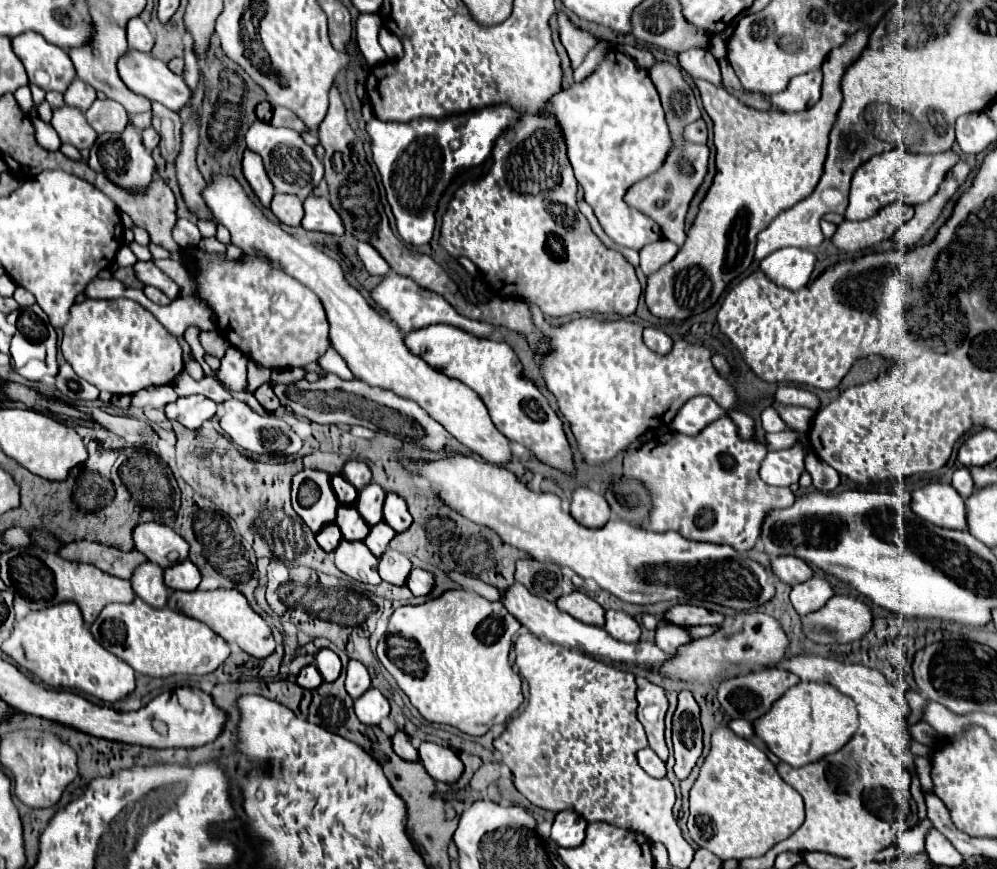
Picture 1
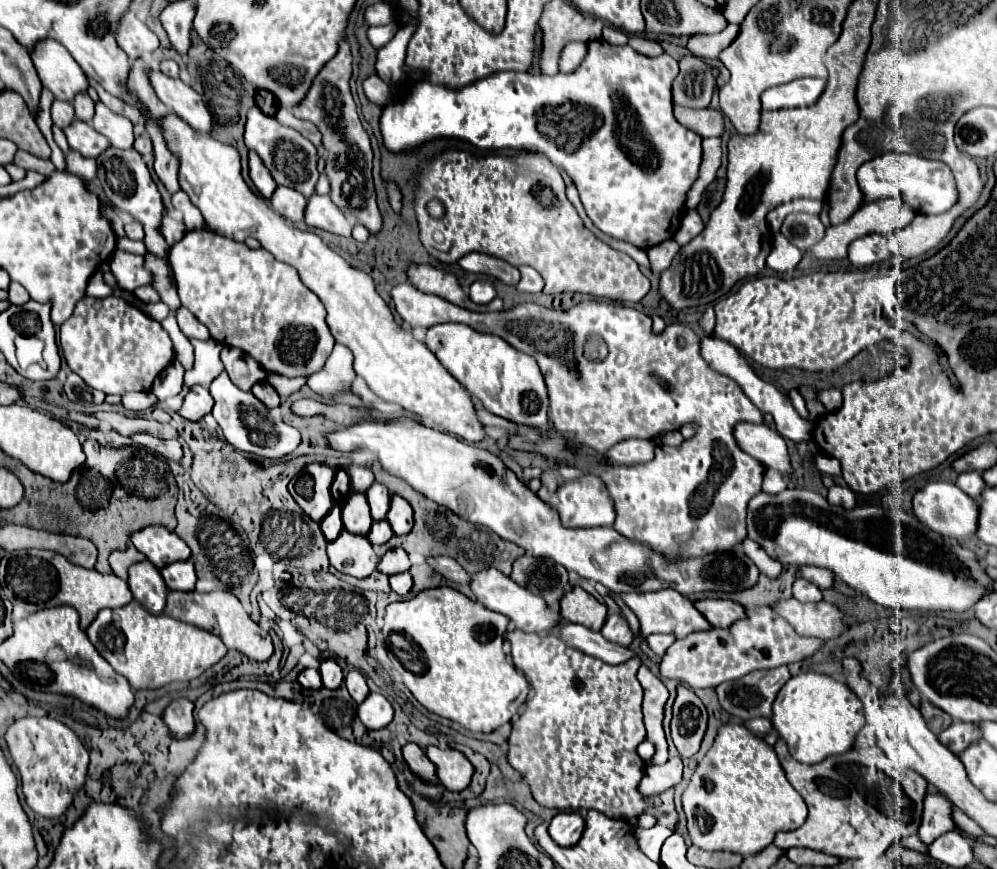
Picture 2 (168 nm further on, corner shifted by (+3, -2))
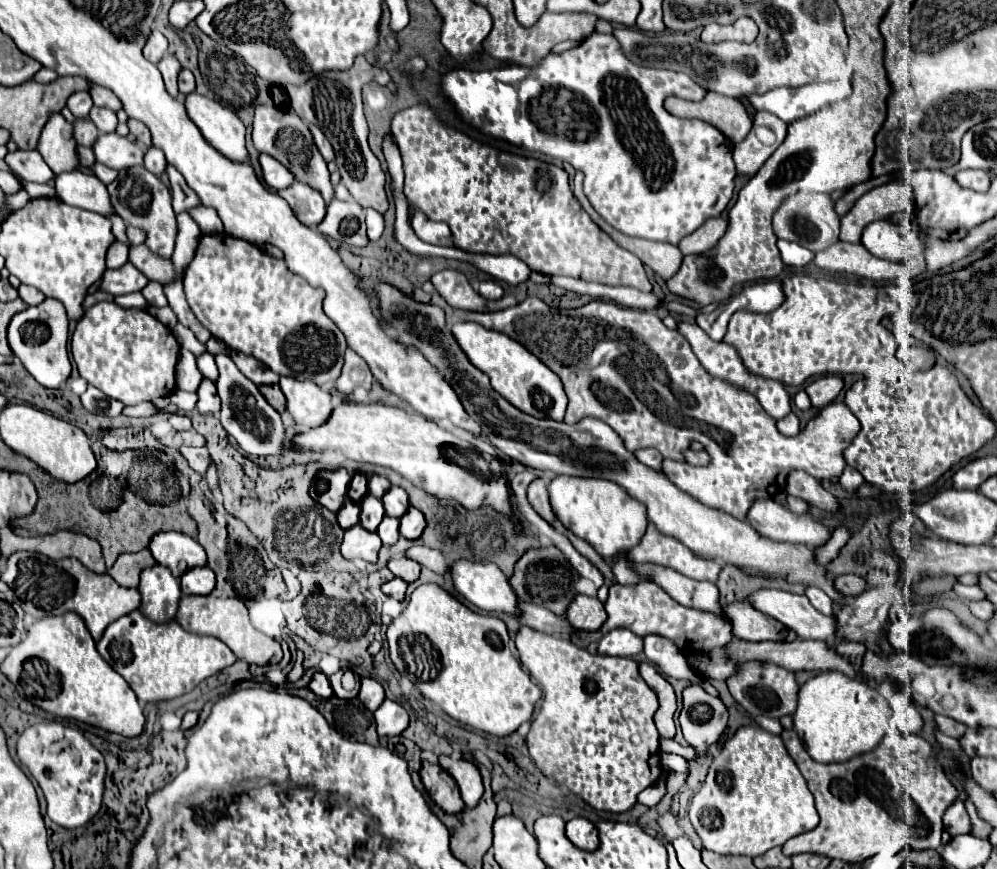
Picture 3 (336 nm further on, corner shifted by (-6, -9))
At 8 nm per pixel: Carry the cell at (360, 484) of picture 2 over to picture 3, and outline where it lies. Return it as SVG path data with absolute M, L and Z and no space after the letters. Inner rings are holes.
M372 475L370 481L368 481L368 491L374 495L374 497L382 497L386 491L390 489L390 481L382 475Z

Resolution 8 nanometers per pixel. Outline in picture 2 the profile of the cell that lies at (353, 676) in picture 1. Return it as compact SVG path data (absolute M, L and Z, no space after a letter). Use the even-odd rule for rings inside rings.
M359 670L347 672L347 676L345 676L345 686L347 686L351 698L353 698L357 704L361 704L361 702L367 698L367 694L369 694L367 680L365 680L365 676L363 676Z

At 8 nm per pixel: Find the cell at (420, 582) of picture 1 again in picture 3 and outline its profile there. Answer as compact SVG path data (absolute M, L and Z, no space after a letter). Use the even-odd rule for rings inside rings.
M396 577L396 579L388 581L388 583L384 583L380 589L382 589L384 595L390 595L396 601L402 601L404 599L404 593L406 593L406 581L402 581L402 579Z

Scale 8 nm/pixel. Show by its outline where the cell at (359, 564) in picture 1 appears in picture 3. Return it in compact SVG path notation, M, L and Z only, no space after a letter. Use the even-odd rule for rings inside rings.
M354 525L352 529L346 531L344 541L340 545L342 555L346 559L364 559L368 563L376 563L378 559L378 549L382 547L380 537L374 531L366 531L360 525Z

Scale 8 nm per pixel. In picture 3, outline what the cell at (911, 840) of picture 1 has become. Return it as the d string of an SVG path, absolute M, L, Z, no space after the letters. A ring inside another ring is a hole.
M956 801L954 805L950 805L944 813L944 827L950 835L958 835L958 833L970 833L970 817L964 809L962 801Z

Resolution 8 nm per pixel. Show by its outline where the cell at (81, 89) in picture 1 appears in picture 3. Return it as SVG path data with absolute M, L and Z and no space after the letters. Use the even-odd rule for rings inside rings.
M94 107L94 109L90 111L90 119L92 119L92 123L98 127L100 133L114 133L114 131L116 131L118 119L116 119L116 113L110 111L110 109Z

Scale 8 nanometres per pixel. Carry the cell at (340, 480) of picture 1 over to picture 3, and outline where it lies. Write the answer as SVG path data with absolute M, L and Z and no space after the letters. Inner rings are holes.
M356 473L350 481L350 489L348 489L348 497L358 503L364 495L368 493L368 477L364 473Z

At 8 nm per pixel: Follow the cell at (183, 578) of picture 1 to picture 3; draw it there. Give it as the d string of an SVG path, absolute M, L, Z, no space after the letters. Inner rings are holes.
M208 567L188 569L182 577L182 593L186 595L210 595L214 589L214 571Z

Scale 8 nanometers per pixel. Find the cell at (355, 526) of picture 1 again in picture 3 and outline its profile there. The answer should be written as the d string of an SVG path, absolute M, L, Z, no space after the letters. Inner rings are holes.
M370 493L360 501L360 525L368 531L376 531L380 521L384 519L384 505L380 499L370 497Z

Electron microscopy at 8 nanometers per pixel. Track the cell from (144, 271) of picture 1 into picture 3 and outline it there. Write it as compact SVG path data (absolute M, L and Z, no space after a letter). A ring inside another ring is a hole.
M128 261L118 269L106 269L98 289L106 291L110 295L124 295L124 293L142 291L142 287L146 283L148 283L148 279Z

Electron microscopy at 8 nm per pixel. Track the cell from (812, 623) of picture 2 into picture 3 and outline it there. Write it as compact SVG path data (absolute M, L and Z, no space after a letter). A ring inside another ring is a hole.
M758 589L746 599L760 613L784 623L796 631L798 639L830 639L834 635L834 619L818 613L806 595L780 589Z

